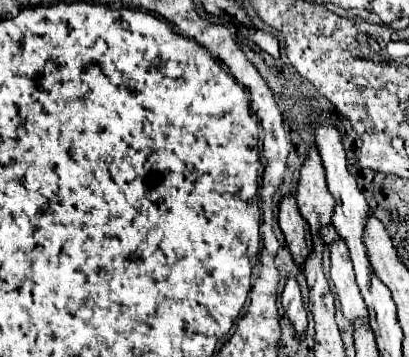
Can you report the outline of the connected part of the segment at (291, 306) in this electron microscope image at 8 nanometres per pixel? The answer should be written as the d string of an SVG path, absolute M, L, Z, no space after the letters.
M295 279L287 281L283 295L281 295L281 305L283 305L285 315L289 317L297 337L301 337L307 331L307 313L305 313L301 291L299 291L299 285L297 285Z

